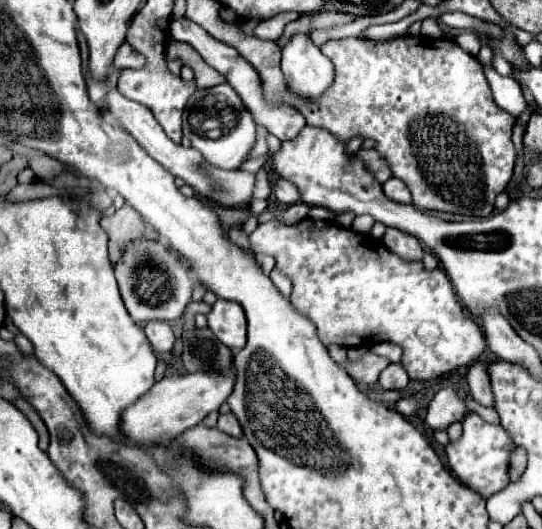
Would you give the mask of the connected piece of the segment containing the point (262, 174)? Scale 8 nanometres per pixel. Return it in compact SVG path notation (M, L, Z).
M261 168L255 178L257 178L257 186L255 186L255 190L253 190L253 198L251 198L251 200L267 200L269 192L271 192L269 170L267 170L267 168Z

